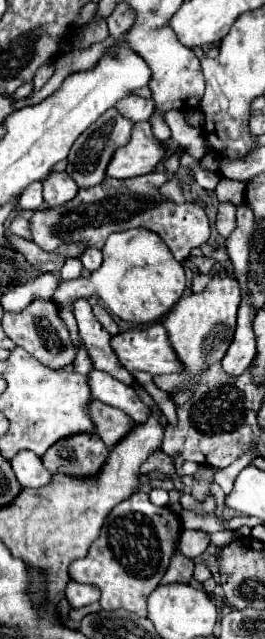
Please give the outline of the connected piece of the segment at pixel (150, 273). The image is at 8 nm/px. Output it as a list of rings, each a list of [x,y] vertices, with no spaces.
[[[146,227],[112,233],[102,247],[102,255],[102,265],[94,269],[88,277],[60,281],[52,297],[58,307],[64,307],[66,303],[72,303],[80,297],[90,299],[96,295],[102,305],[120,319],[130,323],[150,323],[166,315],[186,289],[184,267],[174,259],[166,243]]]

